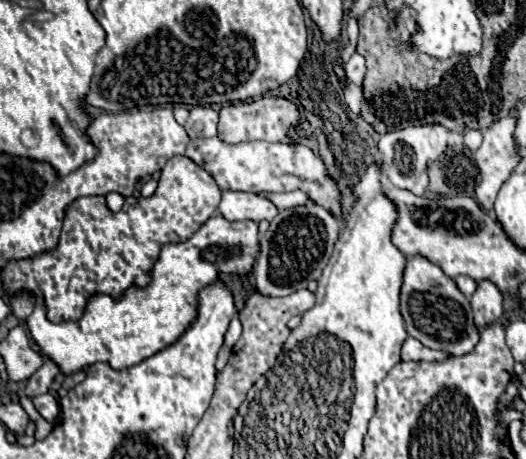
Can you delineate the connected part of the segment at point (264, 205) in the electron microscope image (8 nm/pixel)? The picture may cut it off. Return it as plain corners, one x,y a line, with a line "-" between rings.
224,191
216,211
228,221
240,219
272,221
278,215
278,209
268,199
262,199
256,193
238,193
238,191

